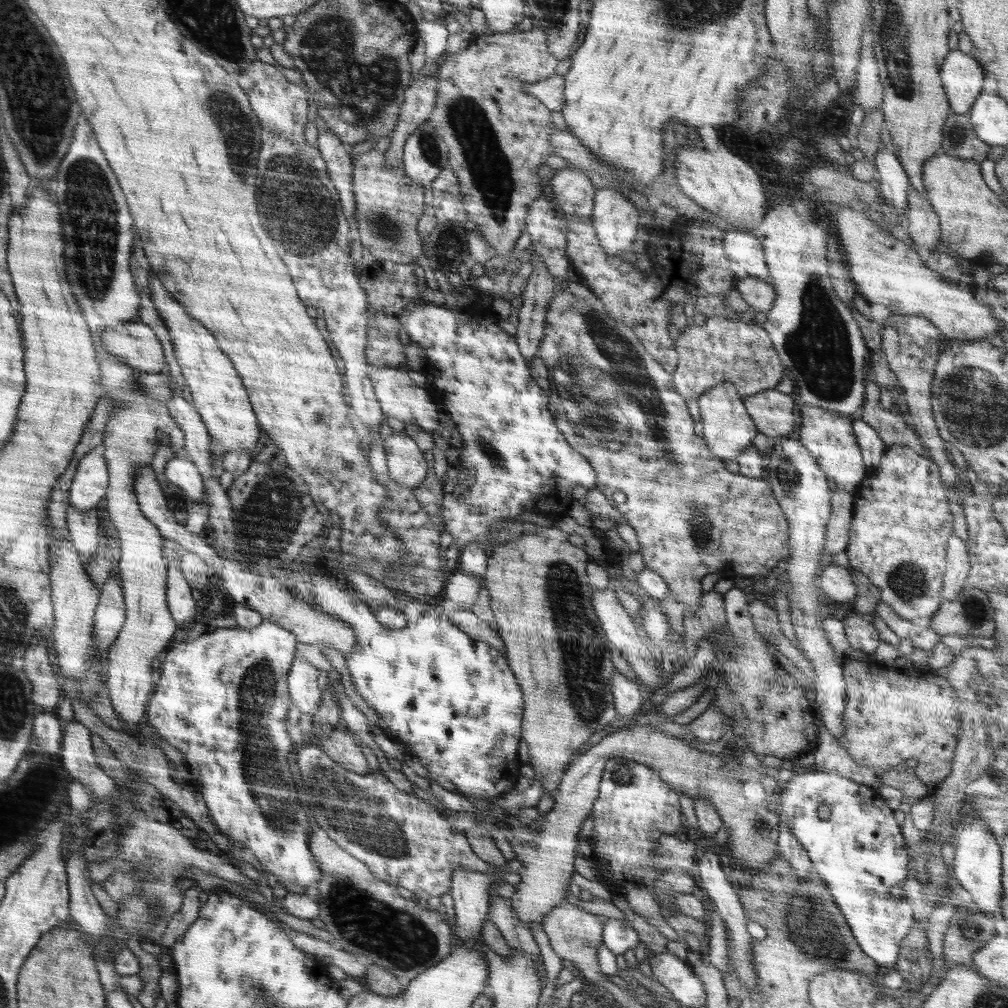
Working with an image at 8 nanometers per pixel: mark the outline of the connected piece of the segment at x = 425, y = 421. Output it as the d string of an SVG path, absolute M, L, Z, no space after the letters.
M370 366L369 376L375 389L376 398L382 405L383 413L391 418L396 418L405 424L417 424L422 430L434 433L438 428L438 414L436 406L430 402L426 390L418 388L406 374L394 368L375 368Z

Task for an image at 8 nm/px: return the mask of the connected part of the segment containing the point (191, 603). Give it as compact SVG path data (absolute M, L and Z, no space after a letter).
M173 560L168 568L167 592L168 605L172 616L176 616L176 622L195 620L198 614L198 603L193 597L194 589L189 586L187 580L180 572L180 560Z

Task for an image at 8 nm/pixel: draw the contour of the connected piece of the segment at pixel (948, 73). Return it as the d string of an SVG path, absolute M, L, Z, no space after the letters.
M959 49L951 50L939 70L947 101L955 114L969 113L983 91L986 71L978 60Z

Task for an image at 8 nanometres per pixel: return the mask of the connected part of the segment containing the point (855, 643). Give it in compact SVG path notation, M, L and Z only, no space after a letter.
M854 613L853 616L846 616L843 620L848 644L858 650L872 654L880 644L878 630L872 623L867 621L865 616Z

